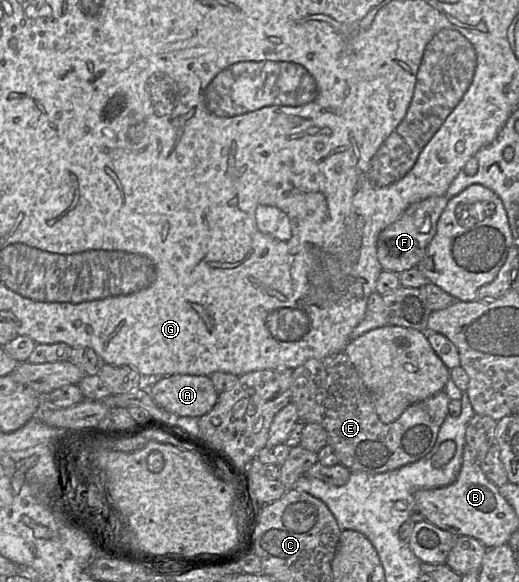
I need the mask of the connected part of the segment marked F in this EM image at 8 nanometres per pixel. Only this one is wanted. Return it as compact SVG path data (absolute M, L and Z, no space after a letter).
M443 195L413 203L395 222L382 230L377 242L377 258L382 271L402 273L420 263L429 243L436 234L438 220L448 201Z

